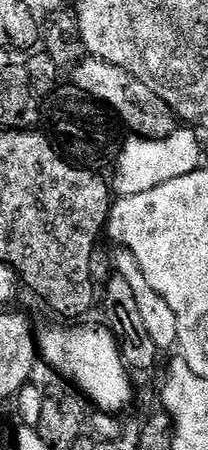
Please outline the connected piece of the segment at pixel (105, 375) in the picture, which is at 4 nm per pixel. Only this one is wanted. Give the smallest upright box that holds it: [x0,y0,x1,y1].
[38,323,133,415]

